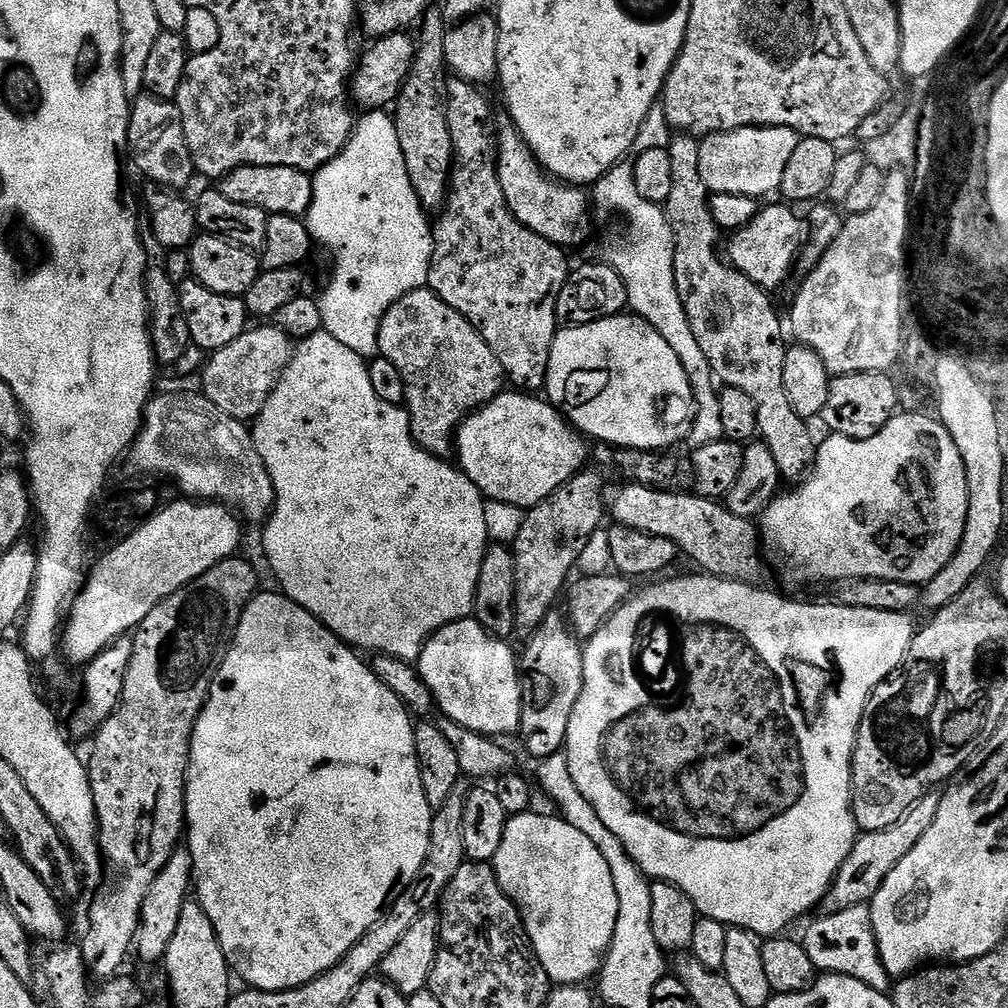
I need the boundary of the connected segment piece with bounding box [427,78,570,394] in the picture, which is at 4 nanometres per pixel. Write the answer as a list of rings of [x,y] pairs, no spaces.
[[[455,78],[449,79],[446,122],[450,122],[452,175],[448,181],[447,201],[442,211],[439,213],[439,216],[441,215],[440,221],[435,221],[434,224],[432,265],[430,266],[427,287],[435,296],[442,298],[442,302],[446,302],[446,306],[458,310],[458,314],[462,314],[462,318],[469,320],[478,330],[478,334],[482,334],[486,346],[490,346],[490,350],[494,350],[494,358],[498,358],[498,362],[502,362],[502,370],[504,371],[507,383],[511,385],[513,389],[519,390],[525,394],[536,394],[539,393],[548,382],[550,350],[552,349],[552,343],[558,331],[556,299],[558,298],[558,294],[562,294],[562,286],[568,280],[570,267],[568,268],[568,260],[564,257],[567,256],[565,249],[558,247],[557,244],[552,244],[549,240],[542,238],[538,234],[534,234],[534,230],[522,226],[522,222],[518,222],[518,218],[514,218],[514,214],[510,214],[510,210],[506,206],[506,197],[502,195],[502,182],[498,180],[498,166],[496,165],[496,112],[494,111],[494,107],[492,108],[491,102],[480,92],[483,91],[475,84],[467,84],[465,80],[458,80]]]

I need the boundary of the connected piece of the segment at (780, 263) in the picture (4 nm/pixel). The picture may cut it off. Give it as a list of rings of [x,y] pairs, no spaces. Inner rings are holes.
[[[783,203],[761,207],[760,213],[744,228],[731,233],[726,240],[726,259],[737,268],[750,282],[765,290],[780,288],[788,280],[792,268],[797,267],[800,250],[808,241],[810,231],[805,217],[799,216],[791,207]],[[788,207],[788,208],[783,208]],[[728,244],[728,252],[727,252]]]

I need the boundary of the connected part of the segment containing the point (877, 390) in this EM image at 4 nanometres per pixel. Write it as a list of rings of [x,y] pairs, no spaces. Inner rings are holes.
[[[855,372],[835,377],[822,413],[827,431],[855,440],[874,438],[874,434],[878,434],[878,430],[882,430],[898,412],[900,393],[890,377],[888,372]]]

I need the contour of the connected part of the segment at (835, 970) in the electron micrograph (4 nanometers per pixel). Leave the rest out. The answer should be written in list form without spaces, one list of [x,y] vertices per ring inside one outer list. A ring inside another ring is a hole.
[[[868,904],[850,906],[850,910],[842,910],[833,916],[821,915],[802,935],[802,943],[806,954],[810,954],[810,962],[814,962],[817,970],[824,974],[835,974],[838,976],[849,976],[858,978],[858,982],[866,982],[874,990],[887,993],[890,988],[890,977],[886,966],[880,957],[876,935],[872,929],[872,909]]]

